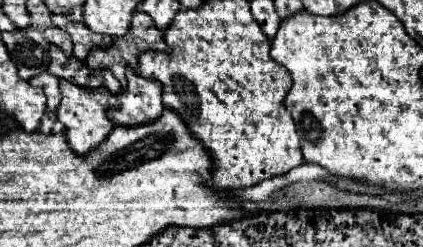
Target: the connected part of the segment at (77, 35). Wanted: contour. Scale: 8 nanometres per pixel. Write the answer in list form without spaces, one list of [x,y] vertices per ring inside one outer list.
[[[68,21],[64,31],[68,31],[68,35],[72,37],[74,57],[80,61],[86,59],[86,55],[92,47],[108,47],[112,43],[112,37],[102,37],[100,33],[90,33],[90,29],[86,29],[84,23]]]

